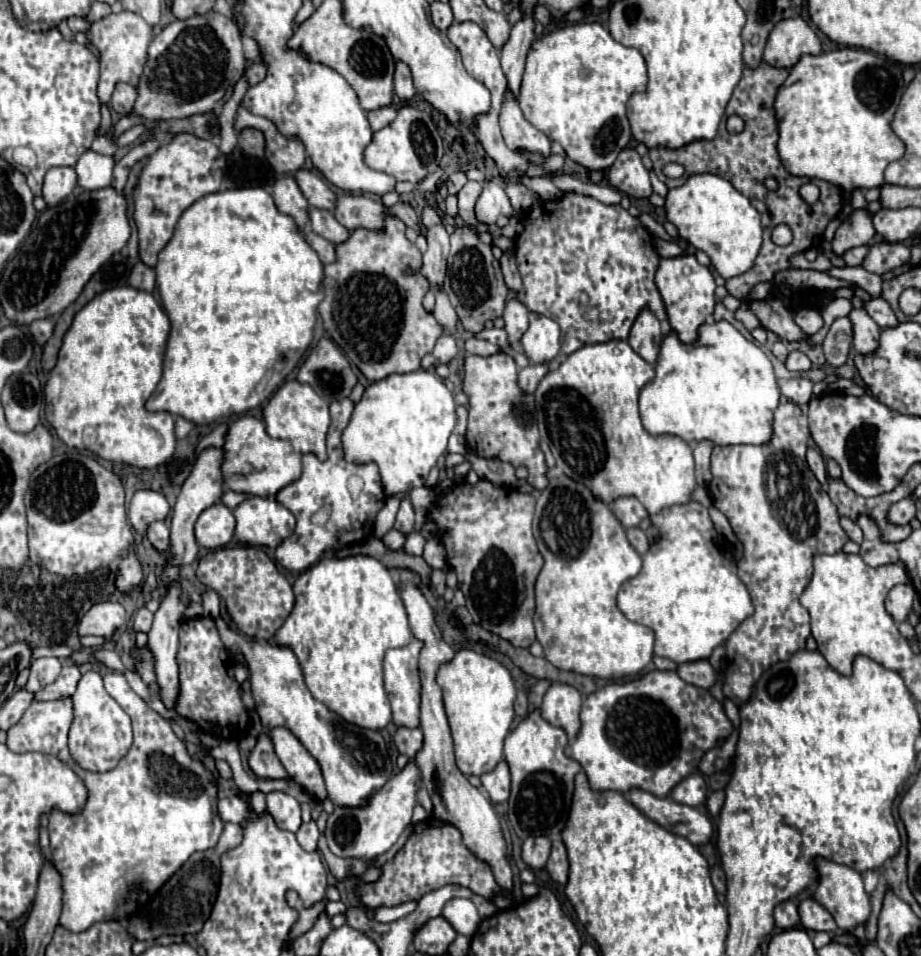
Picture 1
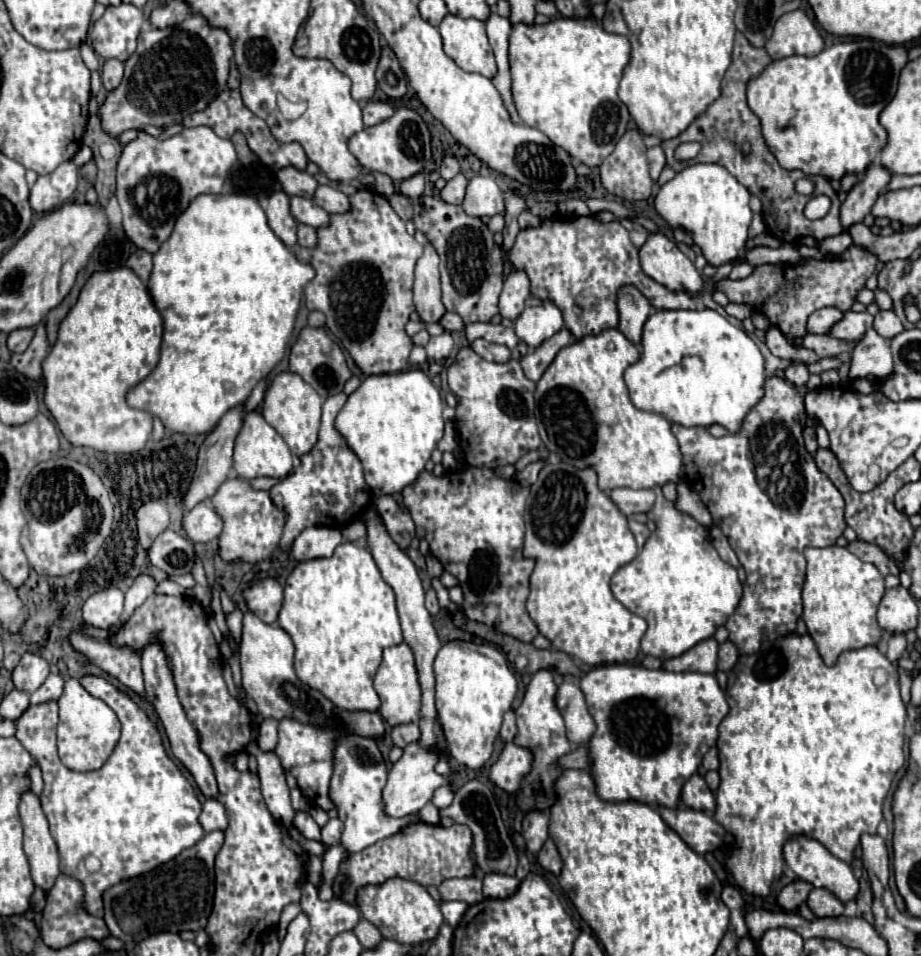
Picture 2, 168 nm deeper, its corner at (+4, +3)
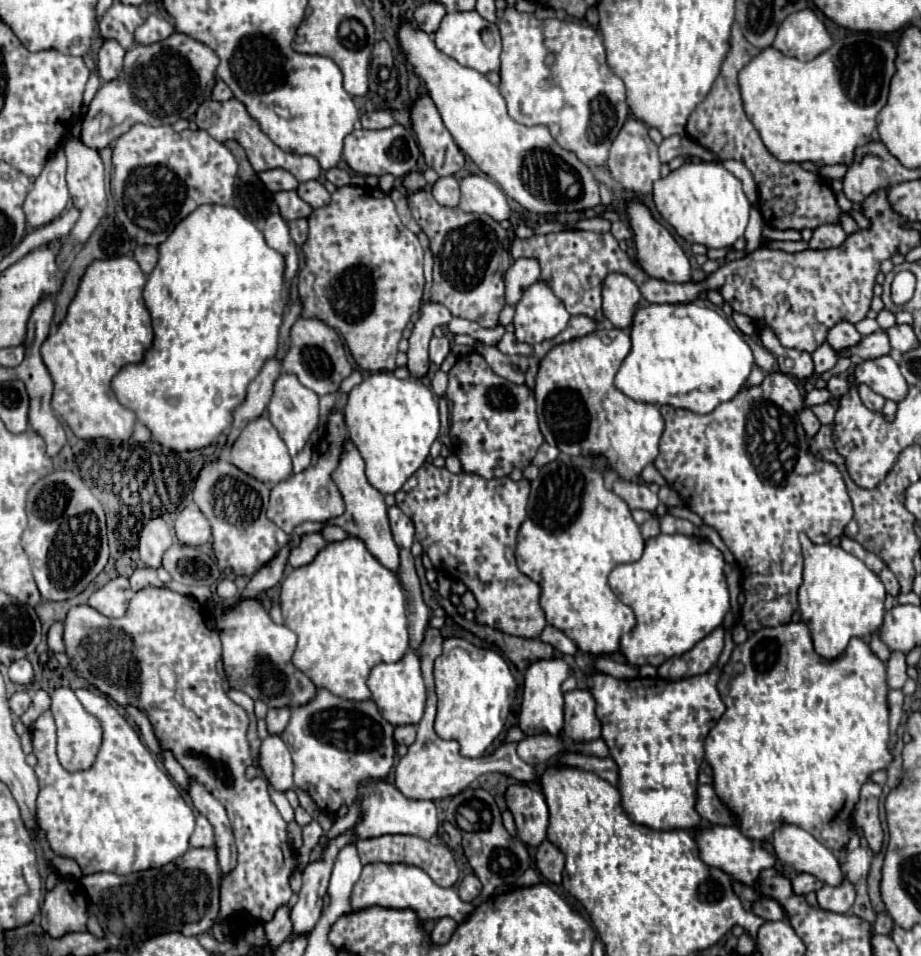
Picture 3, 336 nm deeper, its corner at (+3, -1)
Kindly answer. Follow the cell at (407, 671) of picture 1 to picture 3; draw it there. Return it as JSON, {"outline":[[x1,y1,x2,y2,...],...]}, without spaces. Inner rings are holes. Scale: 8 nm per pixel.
{"outline":[[407,651,397,663,375,665,369,673,367,687,371,689,371,697,377,703,383,719,387,719,391,725,417,725,421,721,427,701,427,689,423,683,419,657,413,651]]}

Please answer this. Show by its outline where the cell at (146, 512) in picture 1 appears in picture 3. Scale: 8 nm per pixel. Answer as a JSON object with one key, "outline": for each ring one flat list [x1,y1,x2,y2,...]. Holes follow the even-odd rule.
{"outline":[[152,517,144,522,141,541,139,541,139,553,141,553,141,561,147,567,153,569,161,567,163,553,171,545,173,545,173,533,161,517]]}

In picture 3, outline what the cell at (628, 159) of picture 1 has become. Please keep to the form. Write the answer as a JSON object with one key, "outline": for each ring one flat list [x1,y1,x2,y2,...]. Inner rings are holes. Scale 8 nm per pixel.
{"outline":[[629,117,627,123,621,127,611,151,609,151,609,171,613,173,615,181,621,183,625,189,637,193,637,195,647,195,653,189,653,183,661,177,661,161,657,157,657,145,651,141,647,133,647,125,635,117]]}

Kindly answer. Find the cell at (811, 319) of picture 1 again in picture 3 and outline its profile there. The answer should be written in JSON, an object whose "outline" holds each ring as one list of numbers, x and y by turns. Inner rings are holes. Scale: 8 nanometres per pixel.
{"outline":[[841,321,827,335,827,343,835,351,845,351,845,349,857,345,861,339,863,339,863,335,859,335,859,331,855,329,855,325,851,325,849,321]]}

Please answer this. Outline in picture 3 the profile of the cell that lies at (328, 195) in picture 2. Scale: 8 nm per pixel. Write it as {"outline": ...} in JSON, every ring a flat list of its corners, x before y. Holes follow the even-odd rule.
{"outline":[[305,181,305,183,299,183,297,195,305,203,309,203,313,209,325,207,329,203,329,199,331,199,331,195,327,193,327,189,321,185,321,181]]}

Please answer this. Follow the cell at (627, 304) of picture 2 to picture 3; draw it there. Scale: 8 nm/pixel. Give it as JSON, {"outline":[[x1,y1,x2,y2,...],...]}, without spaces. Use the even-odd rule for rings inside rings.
{"outline":[[611,273,603,281,603,315,619,329,631,327,633,313,641,303,641,291,635,281,623,273]]}

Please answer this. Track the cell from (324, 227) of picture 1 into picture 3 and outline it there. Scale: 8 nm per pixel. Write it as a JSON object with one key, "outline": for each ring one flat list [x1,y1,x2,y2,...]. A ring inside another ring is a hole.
{"outline":[[279,191,273,193,273,201,279,207,279,213,283,215,285,221,293,221,299,217,309,217,311,215,311,207,297,197,295,191]]}

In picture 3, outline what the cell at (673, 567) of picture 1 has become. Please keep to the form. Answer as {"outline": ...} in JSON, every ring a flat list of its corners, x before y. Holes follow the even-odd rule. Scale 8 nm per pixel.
{"outline":[[659,533,655,539,645,541,645,551,639,561,617,565,609,573,609,585,613,593,619,595,619,599,633,609,637,619,635,627,619,641,619,653,625,657,625,661,633,667,641,665,659,667,663,661,687,653,697,641,701,641,713,629,717,629,723,623,727,611,731,609,723,567,725,567,723,553,713,543,695,535,687,537,665,533]]}

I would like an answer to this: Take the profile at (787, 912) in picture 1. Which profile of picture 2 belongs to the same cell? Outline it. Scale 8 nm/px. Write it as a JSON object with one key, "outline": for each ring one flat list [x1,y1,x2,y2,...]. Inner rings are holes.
{"outline":[[794,881,794,883,786,885,780,891,776,903,784,911,798,911,798,907,806,901,806,897,808,897,810,891,812,891,810,883,806,883,806,881]]}

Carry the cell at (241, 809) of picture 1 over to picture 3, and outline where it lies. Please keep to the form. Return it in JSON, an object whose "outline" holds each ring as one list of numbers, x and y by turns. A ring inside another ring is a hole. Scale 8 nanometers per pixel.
{"outline":[[203,815,197,817,197,825,189,839,189,847,213,847,213,827]]}

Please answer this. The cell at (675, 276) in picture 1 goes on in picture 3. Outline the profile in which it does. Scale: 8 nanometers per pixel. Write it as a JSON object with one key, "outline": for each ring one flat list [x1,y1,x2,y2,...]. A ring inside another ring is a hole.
{"outline":[[627,201,627,217,629,217,629,227,633,231,635,239,635,249,637,249,637,259,641,263,641,269,655,279,667,281,667,283,687,283,691,279,691,265,687,255,683,253,681,245,673,239,673,235,651,215,649,207,645,207,639,201]]}

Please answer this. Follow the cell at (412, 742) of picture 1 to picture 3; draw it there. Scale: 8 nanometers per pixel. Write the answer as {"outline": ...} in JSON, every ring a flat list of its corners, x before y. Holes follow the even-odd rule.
{"outline":[[415,725,395,727,395,741,399,745,411,745,415,741]]}

